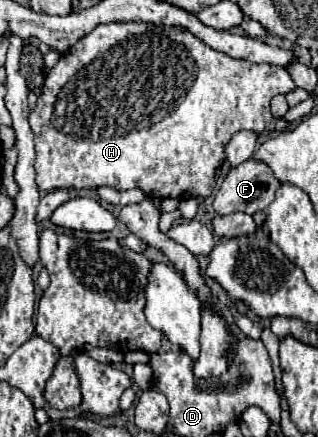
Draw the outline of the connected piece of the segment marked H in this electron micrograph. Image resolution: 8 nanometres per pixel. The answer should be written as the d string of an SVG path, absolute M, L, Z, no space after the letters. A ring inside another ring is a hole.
M104 23L98 25L92 33L88 33L84 39L80 39L74 47L70 47L58 61L56 67L50 69L42 95L38 97L36 109L30 111L30 127L36 137L36 183L40 191L50 191L50 189L90 189L92 185L96 187L114 187L118 191L128 191L128 189L142 189L148 197L210 197L214 189L214 173L216 169L224 163L226 159L226 145L232 139L234 133L238 131L254 131L258 135L270 133L270 131L282 131L288 127L288 121L274 119L270 113L270 99L274 95L286 95L294 91L296 85L290 77L284 77L284 67L270 65L270 63L250 63L242 59L232 59L228 55L222 55L220 51L214 51L206 43L202 43L198 37L194 37L190 31L182 27L162 27L162 25L152 25L152 23Z

